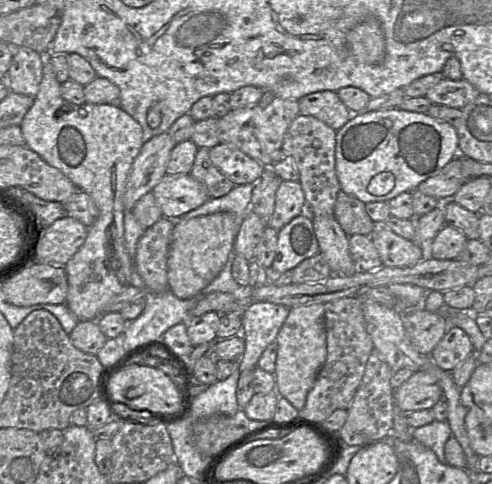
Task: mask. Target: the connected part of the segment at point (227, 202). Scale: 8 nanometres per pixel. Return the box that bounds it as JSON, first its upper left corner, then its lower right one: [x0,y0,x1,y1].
[168,184,254,225]

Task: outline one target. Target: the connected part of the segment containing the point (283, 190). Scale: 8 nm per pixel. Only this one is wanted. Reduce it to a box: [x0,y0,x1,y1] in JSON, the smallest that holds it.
[267,181,306,231]

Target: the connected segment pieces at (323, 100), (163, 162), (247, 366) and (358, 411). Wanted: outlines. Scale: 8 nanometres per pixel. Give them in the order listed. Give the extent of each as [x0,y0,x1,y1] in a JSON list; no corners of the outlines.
[[299,91,352,131],[123,132,176,210],[239,302,290,373],[338,349,395,446]]

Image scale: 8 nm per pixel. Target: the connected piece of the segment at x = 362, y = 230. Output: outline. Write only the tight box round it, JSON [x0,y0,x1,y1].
[334,191,377,236]

